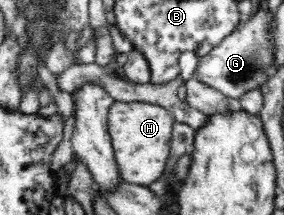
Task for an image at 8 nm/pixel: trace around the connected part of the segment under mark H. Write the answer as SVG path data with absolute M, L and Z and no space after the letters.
M116 101L110 107L107 125L123 182L148 187L163 175L169 159L173 122L171 112L159 104Z

